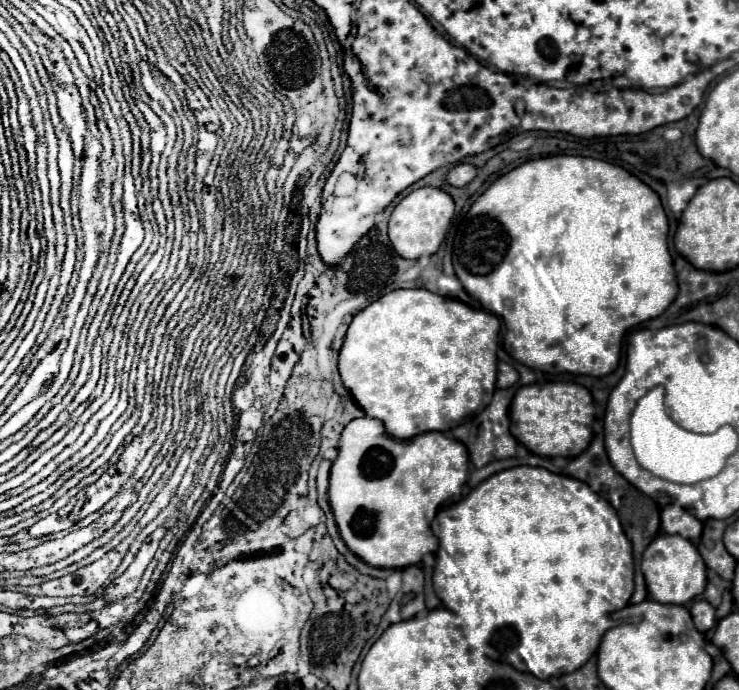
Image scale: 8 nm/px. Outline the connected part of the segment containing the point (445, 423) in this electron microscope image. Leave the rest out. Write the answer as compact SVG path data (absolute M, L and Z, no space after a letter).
M397 289L359 311L339 353L339 373L367 417L383 421L395 439L411 439L427 431L449 431L491 403L497 375L499 317L471 309L457 299L445 299L427 289Z

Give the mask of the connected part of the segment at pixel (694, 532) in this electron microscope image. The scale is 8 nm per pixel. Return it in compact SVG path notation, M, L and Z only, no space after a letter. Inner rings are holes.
M667 505L663 511L661 511L661 529L669 535L677 533L677 535L683 535L685 539L691 539L691 541L697 541L701 537L701 531L703 531L703 525L701 521L691 515L687 509L679 507L679 505Z

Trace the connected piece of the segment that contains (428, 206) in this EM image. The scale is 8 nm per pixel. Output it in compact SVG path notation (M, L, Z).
M423 187L411 191L405 199L399 201L389 219L389 241L397 251L397 255L403 259L419 259L435 255L447 235L453 213L455 213L455 203L445 191L435 187Z

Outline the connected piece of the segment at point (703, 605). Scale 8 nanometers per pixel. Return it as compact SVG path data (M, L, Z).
M701 599L701 601L695 601L689 611L691 611L691 615L693 615L695 627L697 627L701 633L709 631L709 629L717 623L715 607L713 607L709 601L703 601L703 599Z

